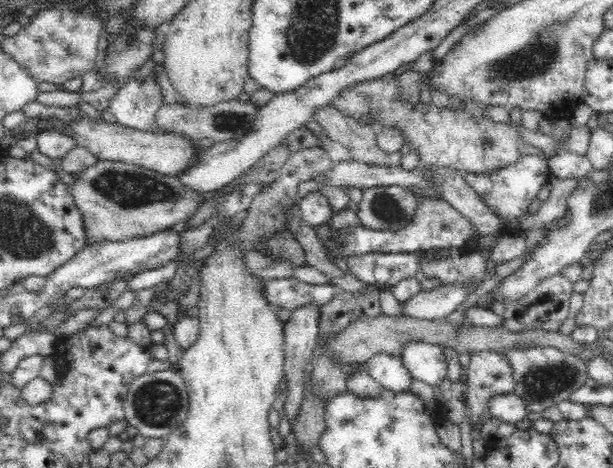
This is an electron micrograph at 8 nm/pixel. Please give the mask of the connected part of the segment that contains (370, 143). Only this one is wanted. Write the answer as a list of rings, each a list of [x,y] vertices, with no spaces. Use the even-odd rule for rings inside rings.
[[[332,105],[317,111],[313,119],[321,125],[330,139],[349,149],[355,162],[383,168],[400,165],[402,156],[398,151],[387,153],[377,146],[376,127],[345,117]]]

